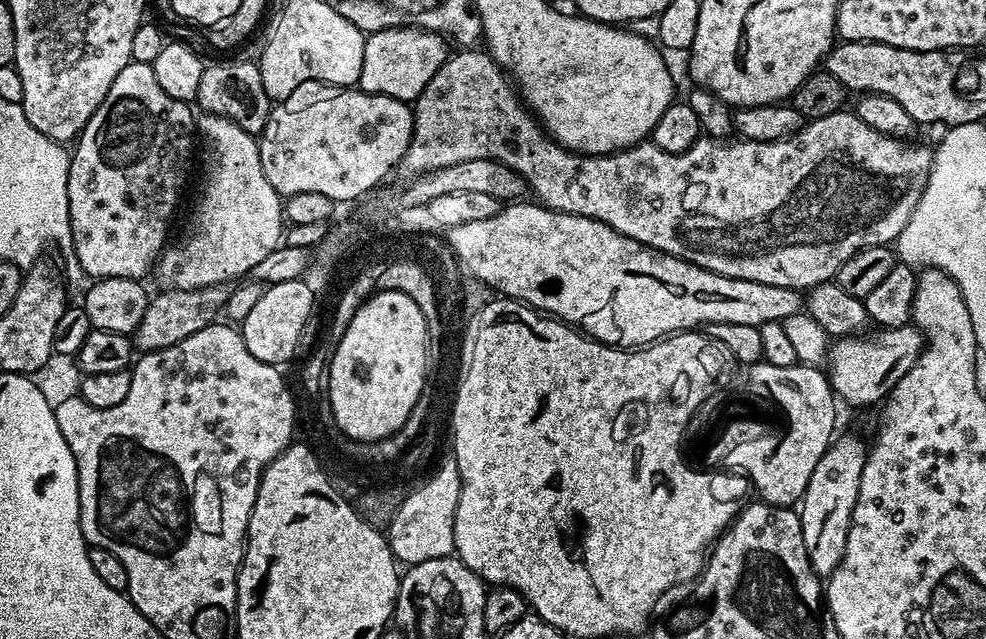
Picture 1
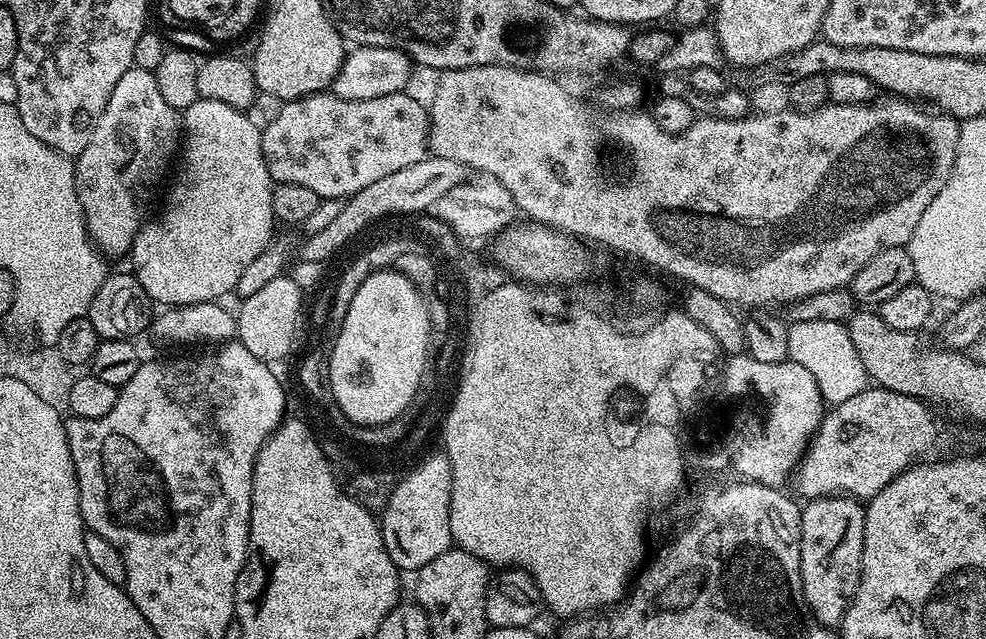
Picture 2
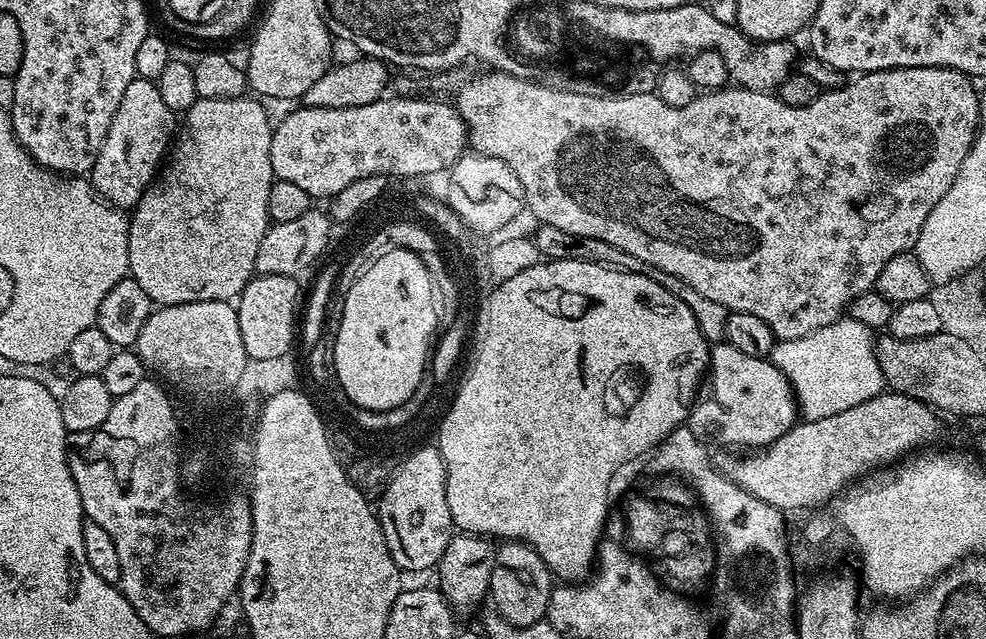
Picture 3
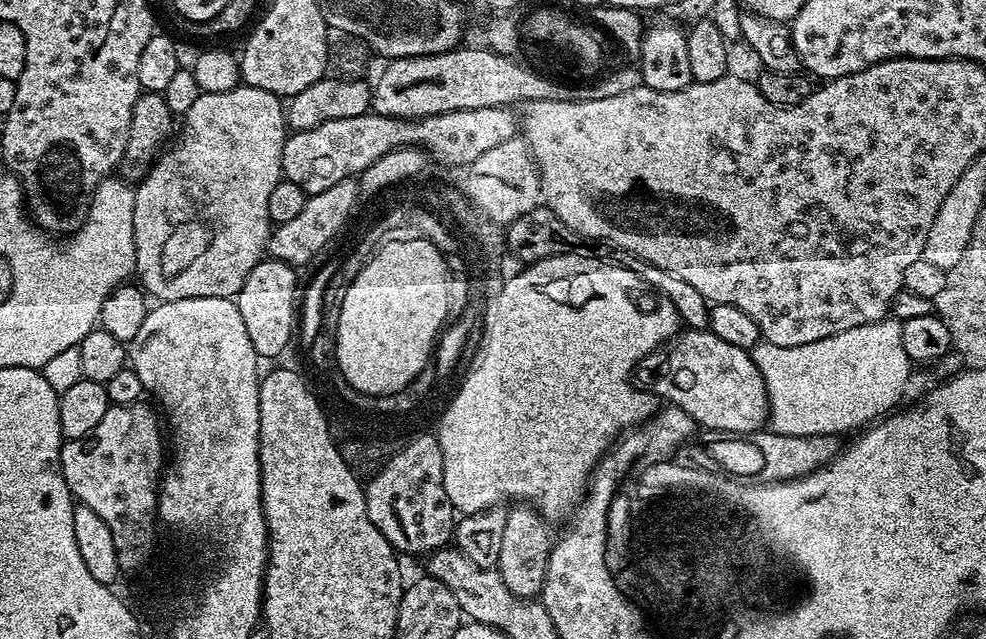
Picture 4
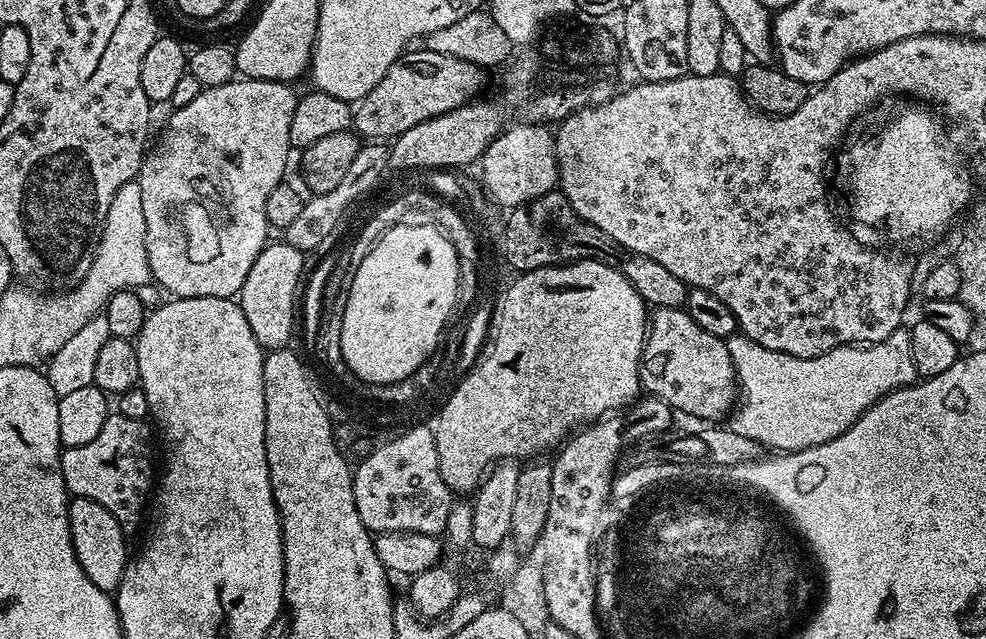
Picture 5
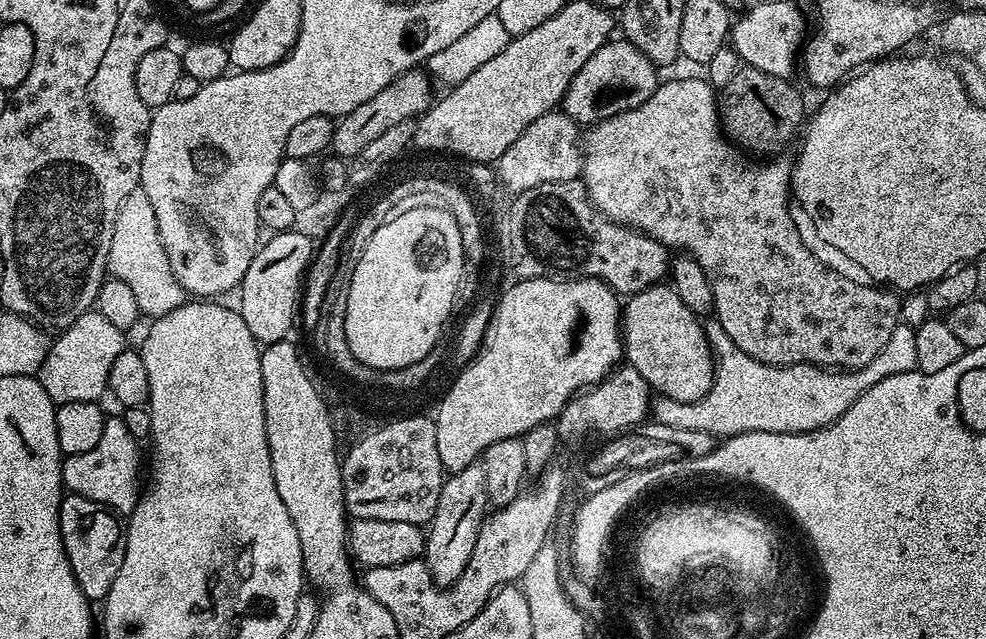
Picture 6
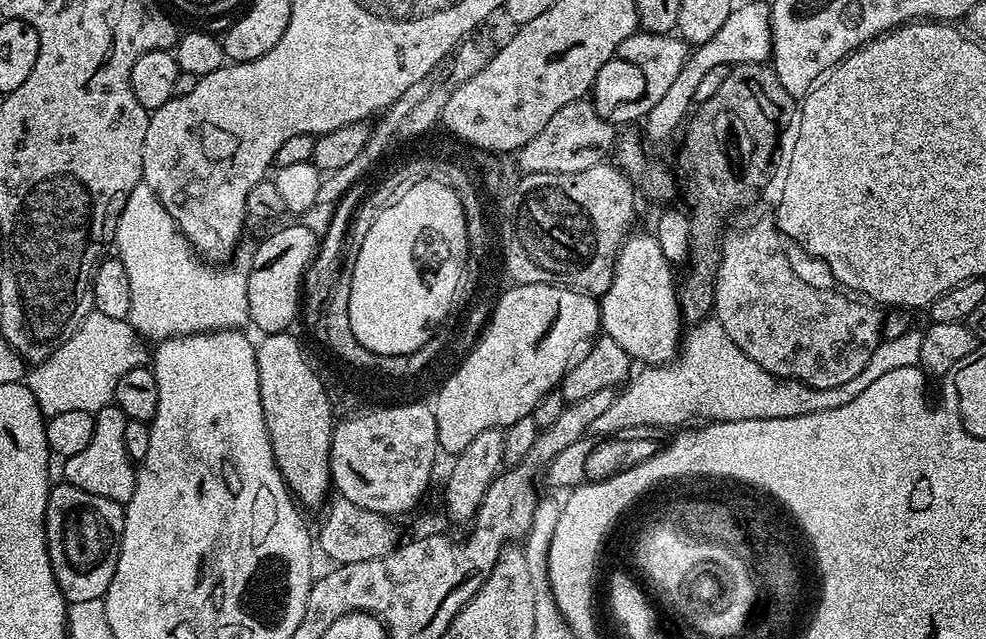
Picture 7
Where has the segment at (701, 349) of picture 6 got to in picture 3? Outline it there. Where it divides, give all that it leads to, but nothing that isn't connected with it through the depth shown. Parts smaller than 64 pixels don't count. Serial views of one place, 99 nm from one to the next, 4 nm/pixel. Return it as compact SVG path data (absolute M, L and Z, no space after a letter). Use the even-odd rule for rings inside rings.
M730 343L710 348L712 389L708 397L697 399L690 409L690 420L696 424L720 424L720 436L736 450L767 448L798 420L796 394L791 382L771 359L750 358Z

